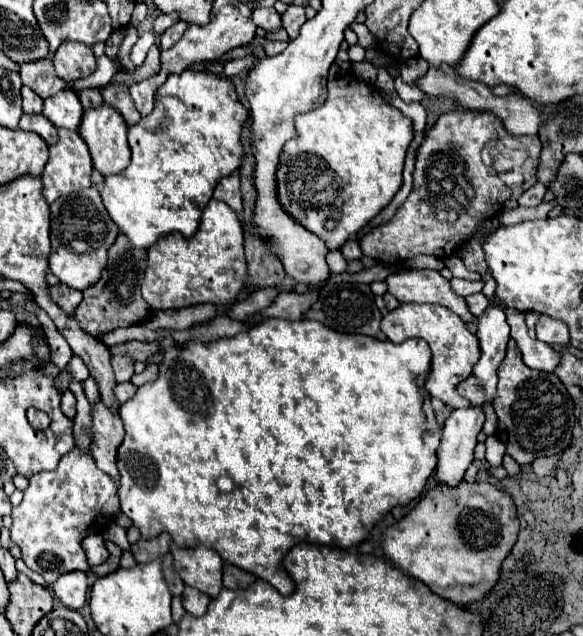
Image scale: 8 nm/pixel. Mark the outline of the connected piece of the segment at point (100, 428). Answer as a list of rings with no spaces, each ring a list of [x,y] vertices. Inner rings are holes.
[[[102,400],[92,404],[92,444],[90,452],[98,468],[106,474],[112,474],[118,482],[116,470],[116,448],[124,438],[124,428],[120,414],[106,406]]]

